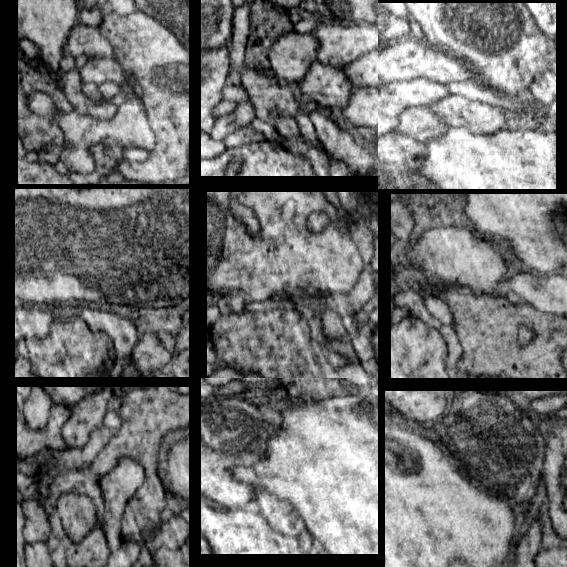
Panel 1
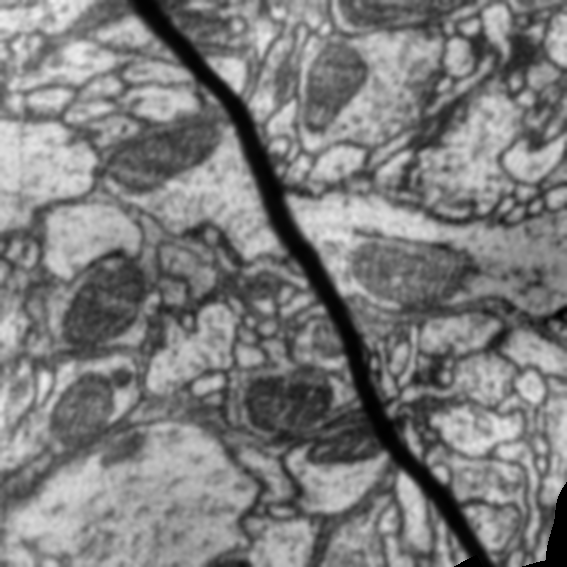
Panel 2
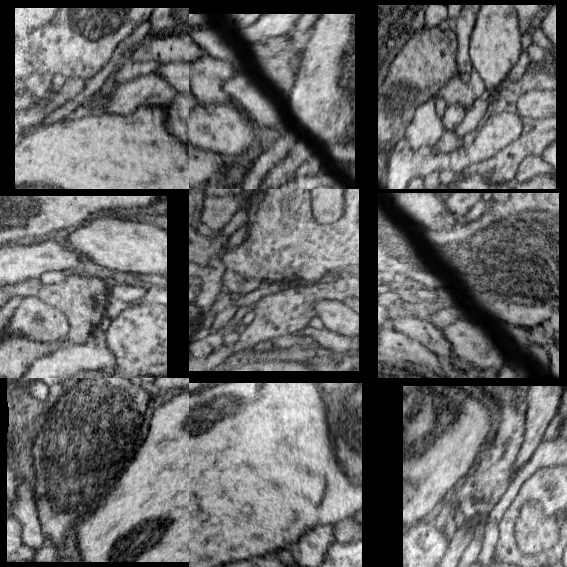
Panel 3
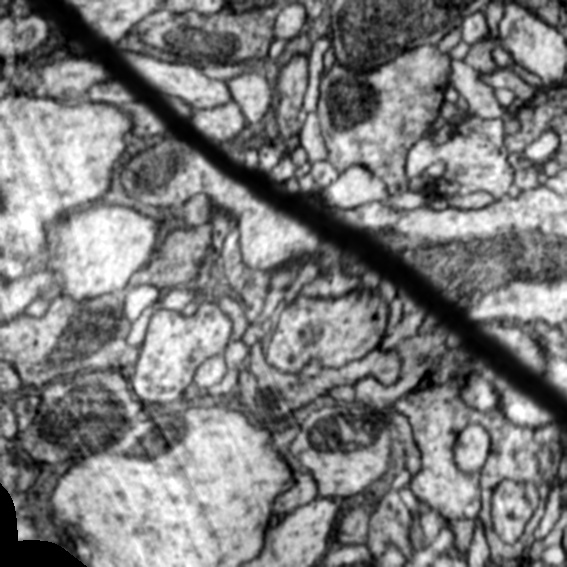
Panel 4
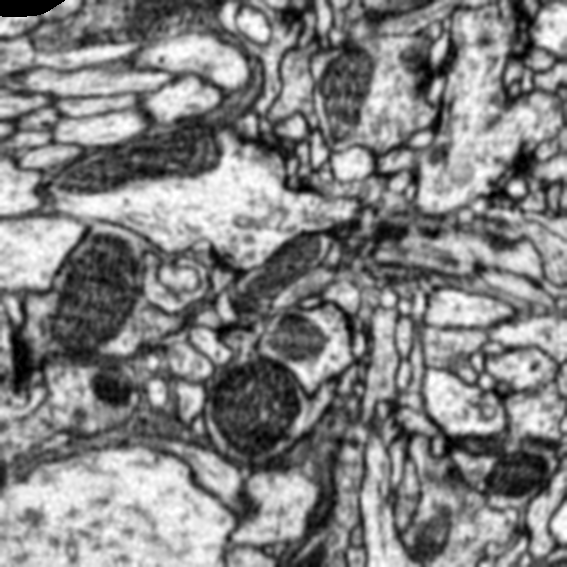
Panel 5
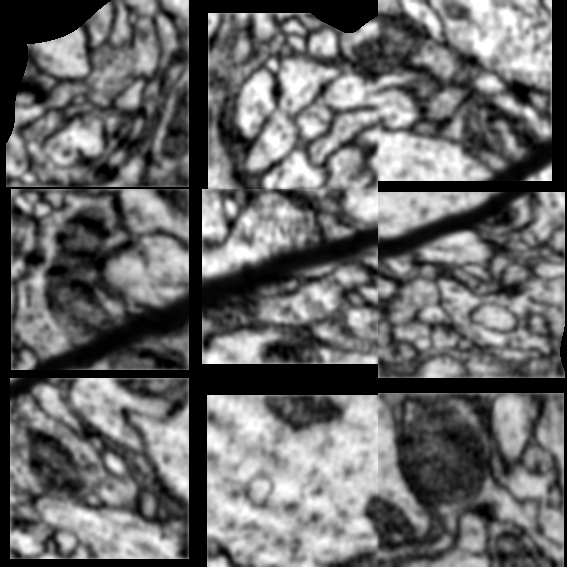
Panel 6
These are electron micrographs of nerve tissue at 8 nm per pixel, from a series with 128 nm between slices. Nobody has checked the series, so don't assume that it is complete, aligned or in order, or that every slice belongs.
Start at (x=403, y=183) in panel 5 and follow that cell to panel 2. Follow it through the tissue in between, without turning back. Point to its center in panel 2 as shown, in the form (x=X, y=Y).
(x=390, y=176)

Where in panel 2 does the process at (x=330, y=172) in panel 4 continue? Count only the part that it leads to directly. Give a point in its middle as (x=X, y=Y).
(x=297, y=173)

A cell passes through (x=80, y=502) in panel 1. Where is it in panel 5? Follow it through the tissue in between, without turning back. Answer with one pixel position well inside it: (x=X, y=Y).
(x=450, y=530)

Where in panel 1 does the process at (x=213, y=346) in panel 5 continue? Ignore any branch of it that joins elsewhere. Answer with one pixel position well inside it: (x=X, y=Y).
(x=277, y=344)

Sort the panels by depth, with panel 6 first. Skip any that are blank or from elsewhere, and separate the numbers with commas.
6, 3, 1, 4, 2, 5

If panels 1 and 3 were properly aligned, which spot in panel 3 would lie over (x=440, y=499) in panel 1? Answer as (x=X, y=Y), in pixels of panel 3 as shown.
(x=138, y=481)

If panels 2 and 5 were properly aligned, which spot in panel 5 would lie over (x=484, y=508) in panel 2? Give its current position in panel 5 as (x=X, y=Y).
(x=488, y=499)

